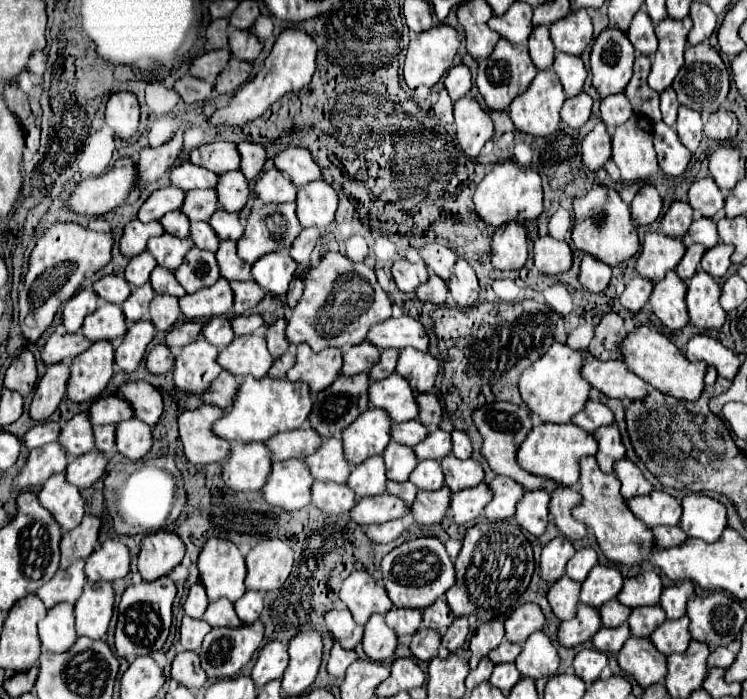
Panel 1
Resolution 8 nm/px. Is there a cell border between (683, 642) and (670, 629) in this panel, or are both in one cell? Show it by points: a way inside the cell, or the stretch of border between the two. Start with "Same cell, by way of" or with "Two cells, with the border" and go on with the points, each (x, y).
Same cell, by way of (677, 642)

